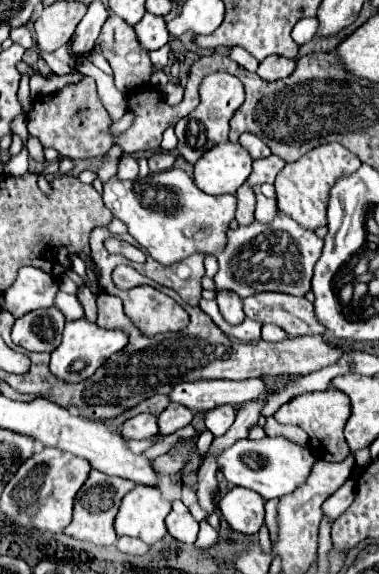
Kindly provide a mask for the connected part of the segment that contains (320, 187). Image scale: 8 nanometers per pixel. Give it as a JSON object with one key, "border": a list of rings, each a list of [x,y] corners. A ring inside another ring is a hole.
{"border":[[[324,144],[314,150],[310,150],[300,160],[286,164],[284,170],[278,174],[274,186],[276,186],[276,200],[278,210],[292,220],[296,220],[302,228],[316,230],[320,226],[326,226],[326,206],[330,198],[332,186],[338,182],[340,176],[350,176],[360,166],[360,158],[346,150],[342,144]]]}

